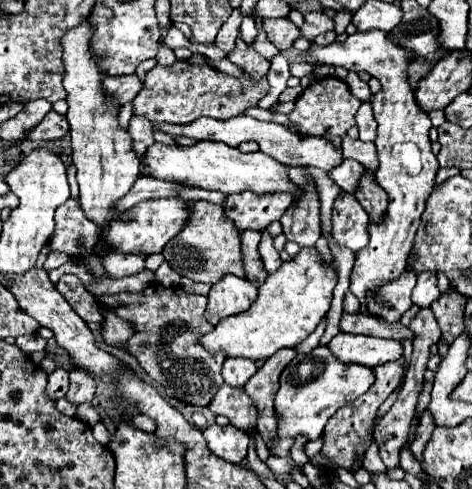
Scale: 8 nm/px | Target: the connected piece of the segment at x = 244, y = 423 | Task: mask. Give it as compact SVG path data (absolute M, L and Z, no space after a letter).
M224 383L216 393L212 405L208 405L208 409L214 415L226 415L230 423L242 431L256 427L256 407L244 393L244 389L232 389Z

